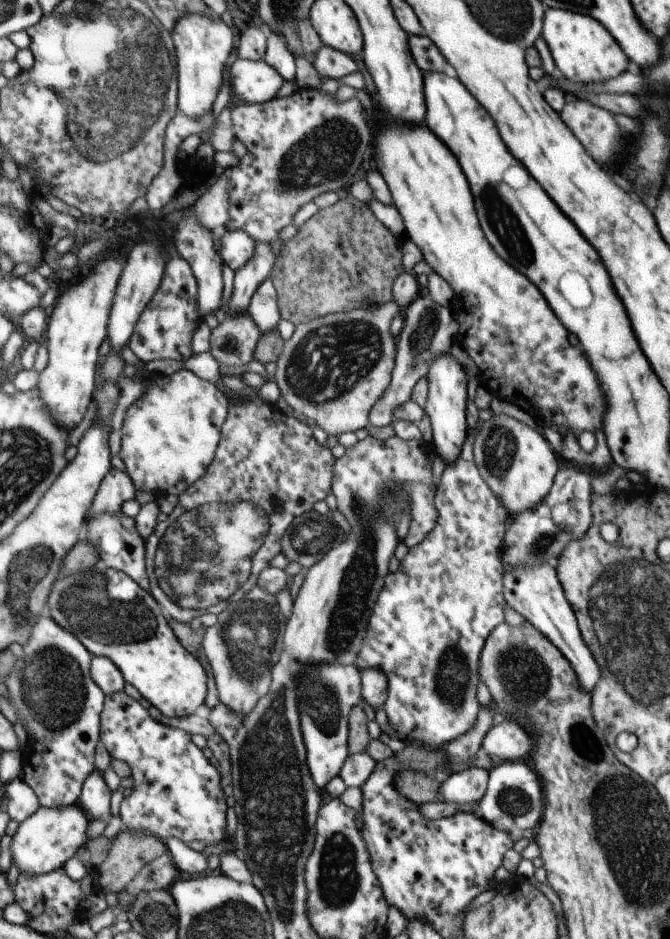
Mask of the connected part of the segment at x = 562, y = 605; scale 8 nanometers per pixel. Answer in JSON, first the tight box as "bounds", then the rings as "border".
{"bounds":[503,564,601,692],"border":[[[540,564],[538,568],[534,566],[516,566],[508,572],[503,573],[503,595],[505,598],[505,606],[511,608],[521,614],[537,628],[562,654],[568,662],[572,664],[580,688],[584,692],[592,692],[601,678],[600,668],[590,652],[590,648],[584,644],[580,629],[578,628],[578,620],[574,614],[574,610],[564,594],[562,585],[558,580],[556,569],[549,564]]]}

